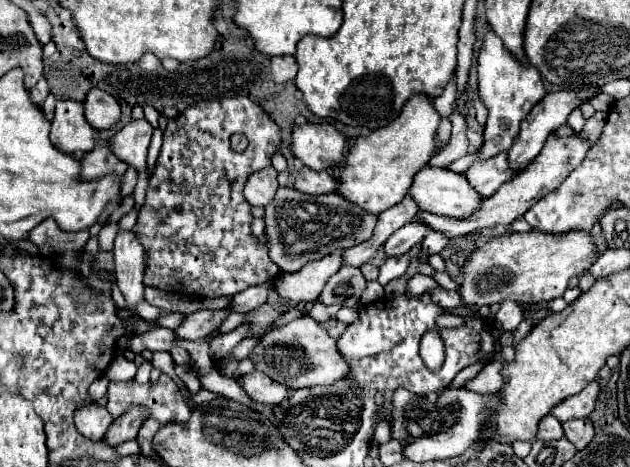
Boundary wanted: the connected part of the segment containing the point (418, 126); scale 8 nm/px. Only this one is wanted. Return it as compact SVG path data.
M425 93L411 97L401 115L387 127L375 129L367 137L355 139L339 179L339 193L375 215L397 205L407 195L415 173L419 173L435 155L439 121L441 115L437 113L431 97Z

